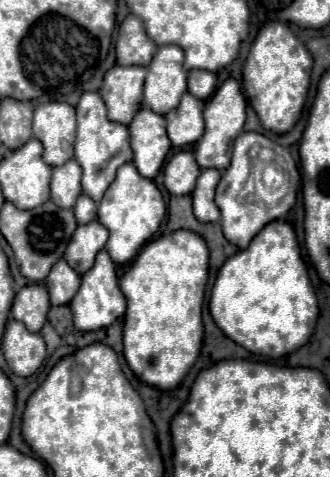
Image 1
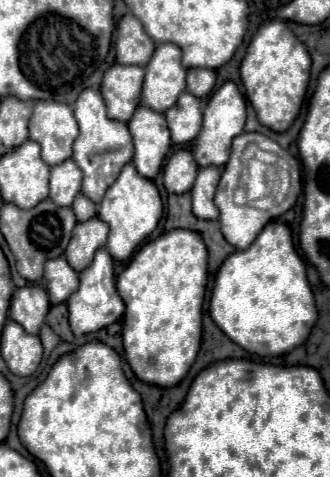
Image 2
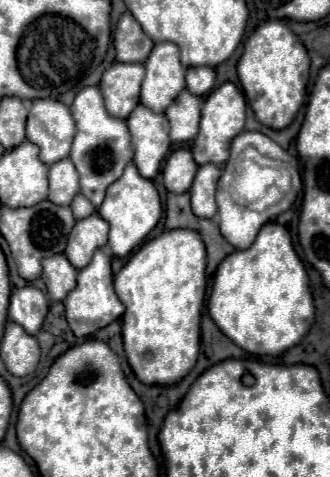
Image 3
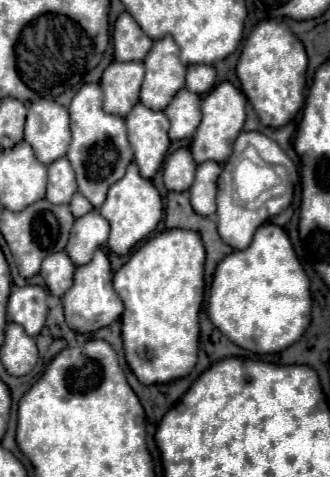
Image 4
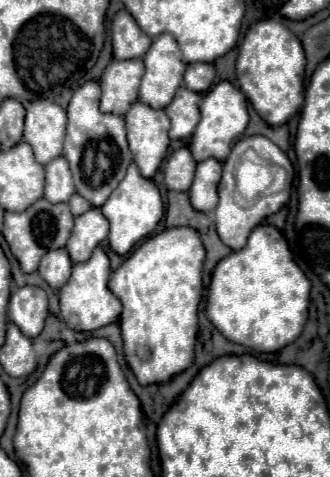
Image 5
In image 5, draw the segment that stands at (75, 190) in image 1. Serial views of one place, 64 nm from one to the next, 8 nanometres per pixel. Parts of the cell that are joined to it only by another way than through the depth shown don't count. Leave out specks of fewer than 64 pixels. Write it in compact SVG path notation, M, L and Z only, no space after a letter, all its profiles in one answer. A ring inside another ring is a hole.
M58 156L56 160L48 162L46 166L46 186L44 186L44 198L52 204L68 202L70 196L76 192L72 174L68 168L68 160L64 156Z

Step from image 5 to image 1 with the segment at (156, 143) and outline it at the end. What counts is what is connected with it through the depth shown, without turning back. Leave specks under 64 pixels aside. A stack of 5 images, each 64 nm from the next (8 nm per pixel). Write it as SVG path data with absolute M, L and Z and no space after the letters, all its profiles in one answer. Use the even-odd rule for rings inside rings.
M140 108L128 128L132 136L134 166L144 178L154 178L170 150L164 116L152 112L150 108Z

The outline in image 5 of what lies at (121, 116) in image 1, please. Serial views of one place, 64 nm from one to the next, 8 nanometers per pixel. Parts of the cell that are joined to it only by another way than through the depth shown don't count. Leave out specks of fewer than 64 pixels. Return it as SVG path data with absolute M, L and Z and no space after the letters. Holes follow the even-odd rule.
M140 58L132 60L110 60L100 82L102 98L100 110L112 114L124 114L138 100L138 86L144 74L144 64Z

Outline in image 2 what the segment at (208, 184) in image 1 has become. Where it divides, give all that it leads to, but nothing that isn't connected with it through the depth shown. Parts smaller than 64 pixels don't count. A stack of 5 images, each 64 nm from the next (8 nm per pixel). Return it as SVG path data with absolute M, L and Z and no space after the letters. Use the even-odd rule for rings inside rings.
M218 166L200 168L190 194L192 194L192 212L202 220L218 218L218 208L214 206L214 192L218 182L220 182Z

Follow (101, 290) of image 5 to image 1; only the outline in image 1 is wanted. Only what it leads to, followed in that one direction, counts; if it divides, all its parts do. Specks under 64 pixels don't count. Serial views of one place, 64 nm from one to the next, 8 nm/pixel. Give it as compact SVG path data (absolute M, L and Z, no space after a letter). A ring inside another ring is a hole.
M100 250L96 256L94 266L82 274L82 284L80 290L76 292L76 296L70 302L72 314L74 314L74 328L82 330L82 332L90 332L90 330L100 330L104 326L110 326L112 322L116 322L118 318L124 316L126 312L126 300L118 288L118 276L116 276L116 266L112 262L112 258L108 256L106 250Z

